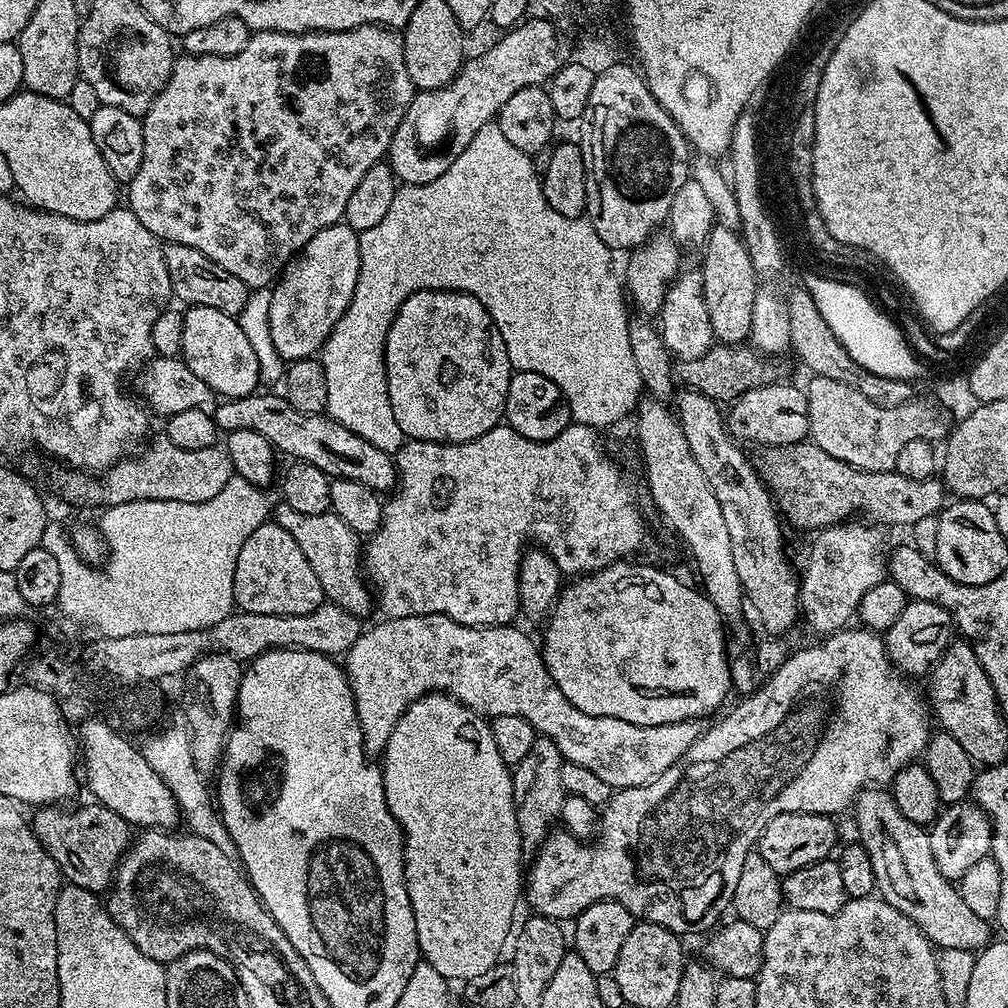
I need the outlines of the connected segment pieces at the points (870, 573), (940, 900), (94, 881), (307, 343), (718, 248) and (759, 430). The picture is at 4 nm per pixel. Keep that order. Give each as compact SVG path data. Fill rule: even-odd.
M845 522L832 524L828 528L819 529L815 533L816 541L812 544L812 553L808 556L808 569L802 572L800 581L800 611L803 619L819 634L839 632L849 623L848 620L857 615L862 594L870 590L870 586L878 586L878 582L886 576L886 548L884 552L883 527L872 522Z
M865 786L856 796L855 812L858 843L870 854L880 899L906 914L937 949L979 953L993 943L993 925L978 918L978 914L966 906L959 887L938 870L927 831L898 810L891 791L880 786Z
M99 802L91 803L72 809L68 806L40 806L30 816L30 823L32 833L56 860L61 877L67 883L100 894L113 883L121 855L128 851L134 839L134 828L122 818L122 814L114 814L114 810Z
M341 222L314 234L301 252L289 260L271 289L268 307L270 338L281 360L307 360L323 348L326 338L347 310L358 286L360 237Z
M716 224L710 230L702 251L703 296L715 339L722 344L744 344L752 335L750 318L754 318L754 298L758 283L758 273L752 265L748 246L739 231Z
M773 382L742 394L732 405L732 413L726 416L731 431L741 441L778 448L781 444L799 444L809 439L808 394L796 384Z

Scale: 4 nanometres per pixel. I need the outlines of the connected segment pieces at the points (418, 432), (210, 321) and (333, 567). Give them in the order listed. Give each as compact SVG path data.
M422 290L410 294L410 298L406 298L406 302L402 302L402 306L390 326L390 334L386 338L386 346L384 347L384 365L388 379L390 406L394 410L394 418L398 418L398 426L402 426L405 437L413 440L434 440L445 446L465 444L482 434L486 434L491 428L501 423L506 406L506 390L510 390L514 369L506 354L506 342L502 342L502 334L498 330L494 318L490 318L486 306L482 306L482 302L478 302L478 298L474 298L470 294L465 292L435 292L434 290Z
M192 306L184 312L184 329L182 330L182 359L206 386L212 388L217 397L233 400L239 396L250 396L261 387L260 367L258 354L254 354L254 346L246 334L242 334L242 326L237 317L226 314L222 310L214 310L210 306Z
M283 502L275 505L274 520L291 534L298 546L302 546L306 562L314 566L314 574L318 574L318 582L322 582L325 597L342 606L342 610L350 610L350 614L367 617L367 612L374 608L374 592L362 571L361 533L350 530L350 526L331 510L322 514L298 514L298 510Z

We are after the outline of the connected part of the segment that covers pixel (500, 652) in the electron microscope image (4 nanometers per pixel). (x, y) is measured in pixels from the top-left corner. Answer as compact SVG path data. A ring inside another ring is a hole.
M430 614L429 616L407 616L406 618L384 618L381 624L376 624L372 629L365 629L354 646L344 656L344 669L351 684L351 690L355 695L355 708L358 714L359 724L363 730L364 748L370 756L383 753L384 747L388 745L390 734L394 730L394 726L398 722L398 718L402 718L409 706L415 700L421 700L423 696L429 694L443 694L452 696L460 704L466 705L467 708L473 708L475 712L479 712L485 718L499 718L502 714L518 714L522 718L526 718L536 728L537 733L541 737L549 736L551 743L564 756L565 761L570 764L577 764L586 770L590 770L590 774L598 774L598 778L602 778L602 782L606 782L614 790L621 788L637 788L646 782L650 782L654 778L658 778L658 774L666 774L666 770L670 770L670 766L674 766L674 762L678 762L682 758L682 754L686 754L686 750L690 750L690 746L694 746L694 742L698 742L698 738L702 738L707 734L710 727L707 719L683 720L682 722L670 722L662 726L638 726L630 722L622 722L622 718L606 718L605 716L591 716L590 714L582 714L582 710L578 710L578 706L574 706L567 698L566 694L562 694L562 690L558 690L558 686L554 682L554 678L550 678L548 667L544 665L544 658L541 649L517 626L477 626L471 628L462 622L456 622L454 618L443 616L442 614Z

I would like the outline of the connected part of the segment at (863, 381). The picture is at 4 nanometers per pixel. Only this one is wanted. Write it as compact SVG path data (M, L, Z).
M797 288L791 294L790 300L787 300L786 307L790 320L791 351L810 370L811 375L831 378L834 382L842 382L843 385L857 389L864 397L870 398L872 402L882 405L884 408L896 408L913 399L913 385L909 381L880 377L856 363L841 346L824 318L820 316L814 300L805 289Z

